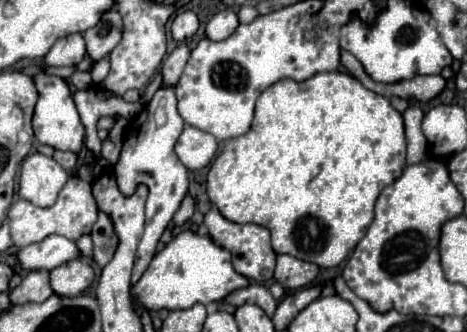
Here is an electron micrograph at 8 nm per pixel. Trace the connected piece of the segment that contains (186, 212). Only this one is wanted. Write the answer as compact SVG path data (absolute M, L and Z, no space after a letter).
M186 194L182 204L180 204L180 208L178 208L178 212L174 214L174 222L176 224L184 224L192 216L192 212L194 212L194 200L192 200L190 194Z

